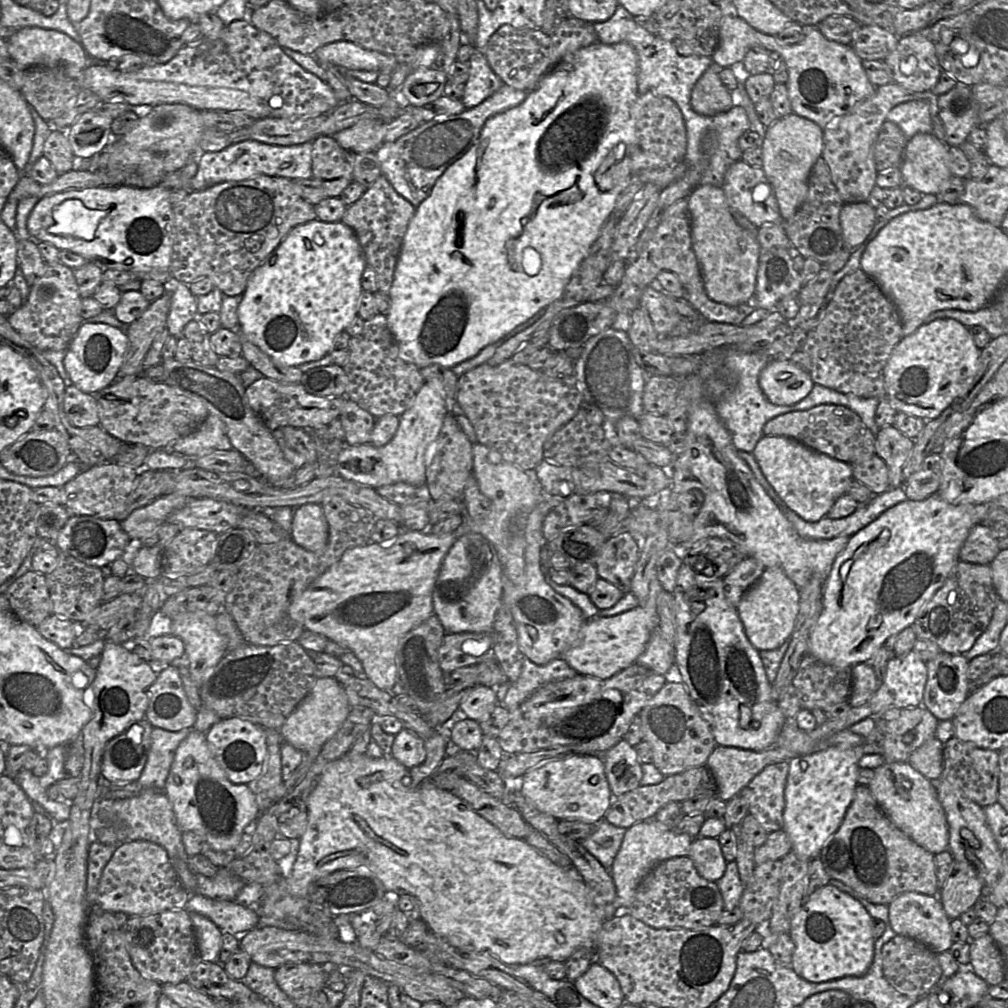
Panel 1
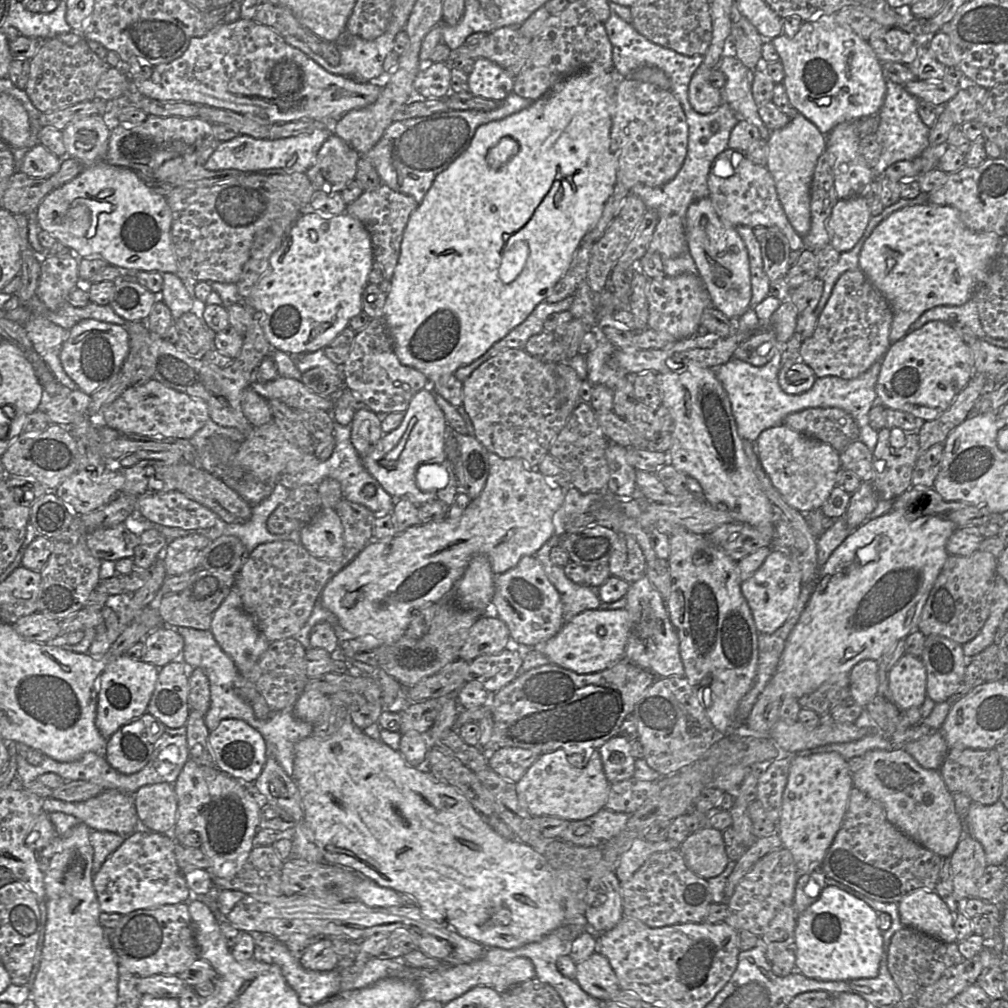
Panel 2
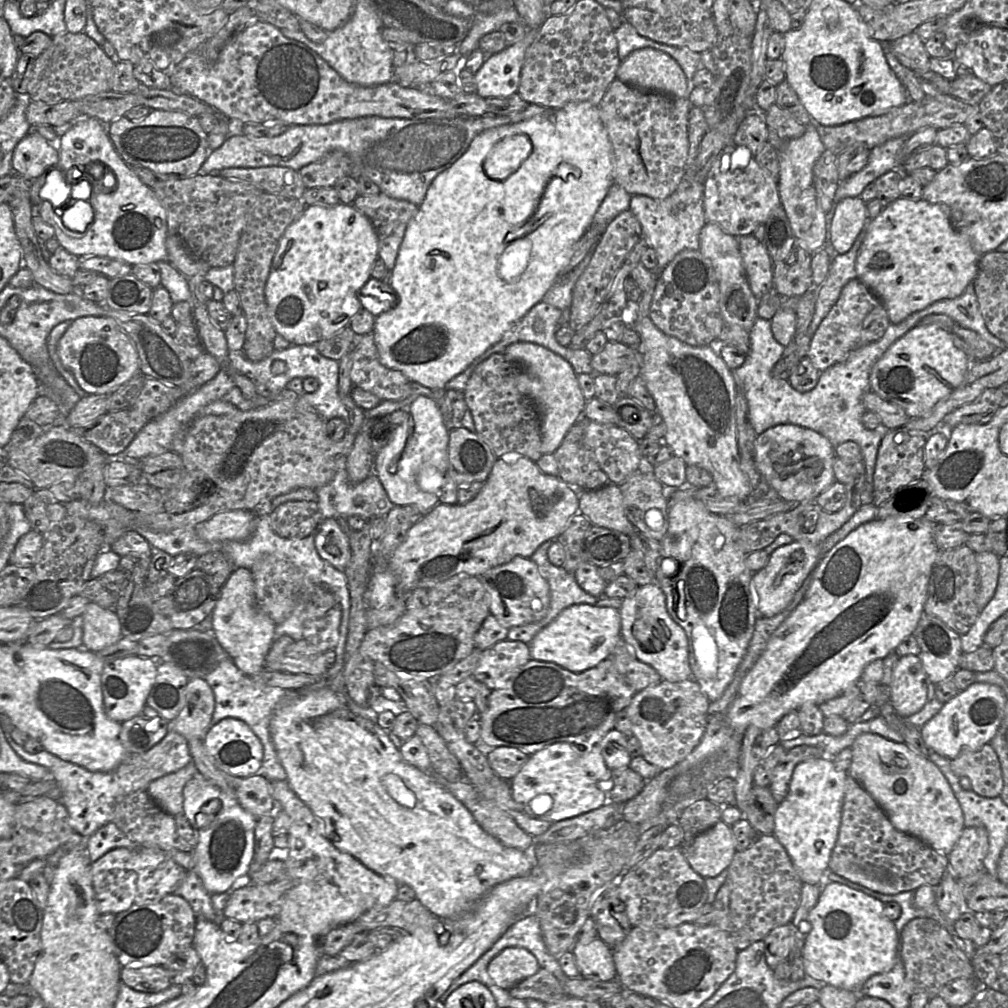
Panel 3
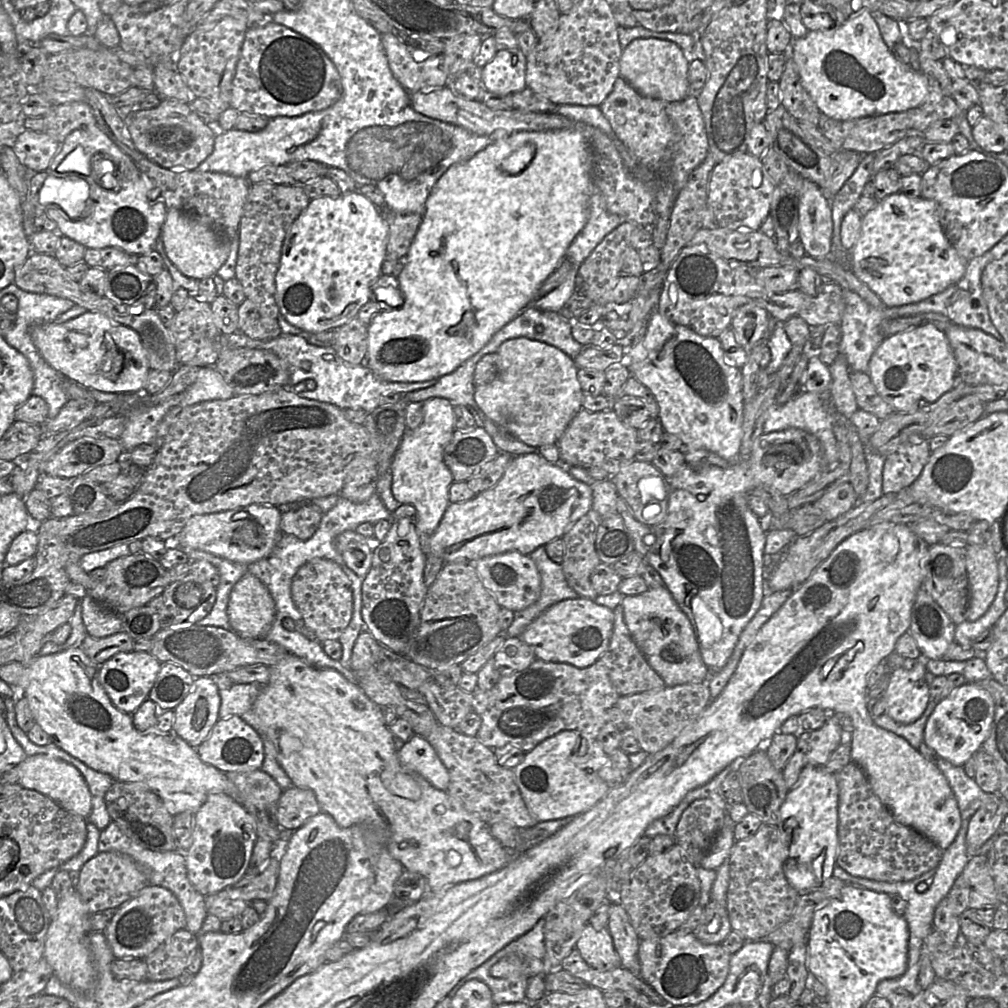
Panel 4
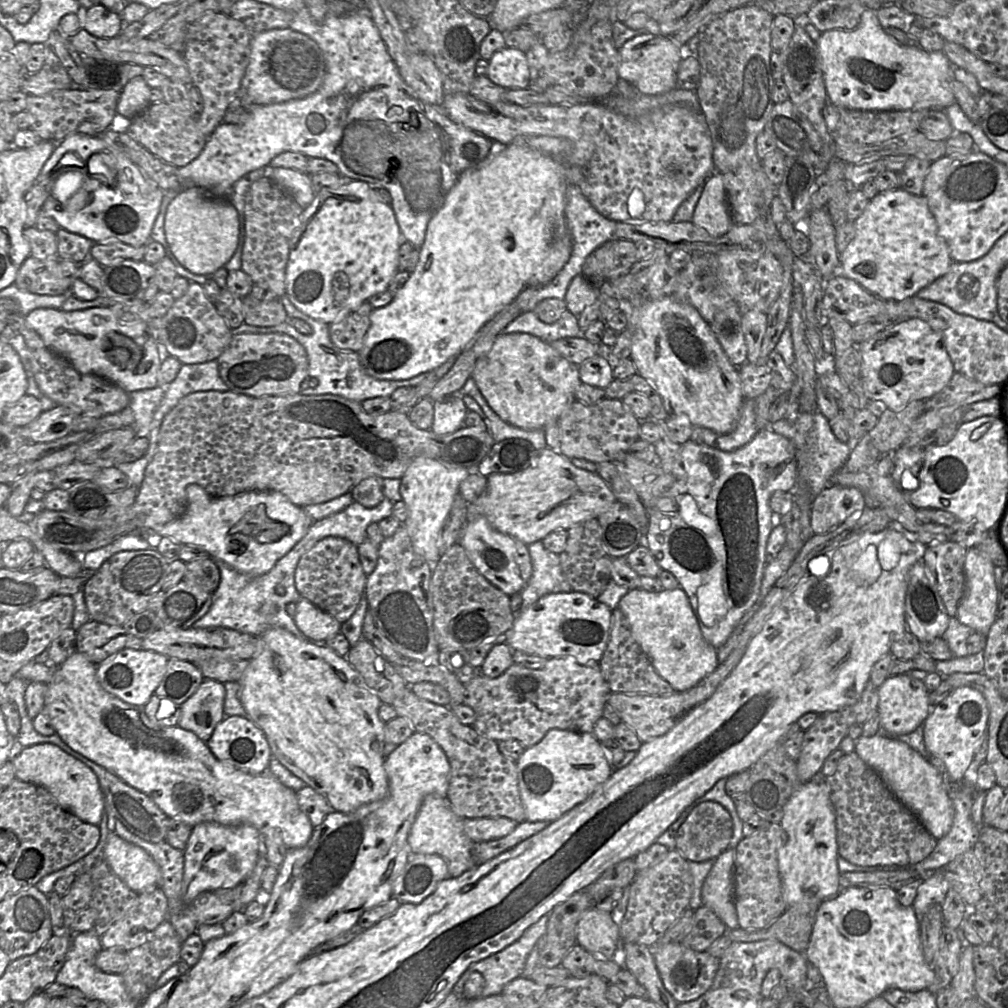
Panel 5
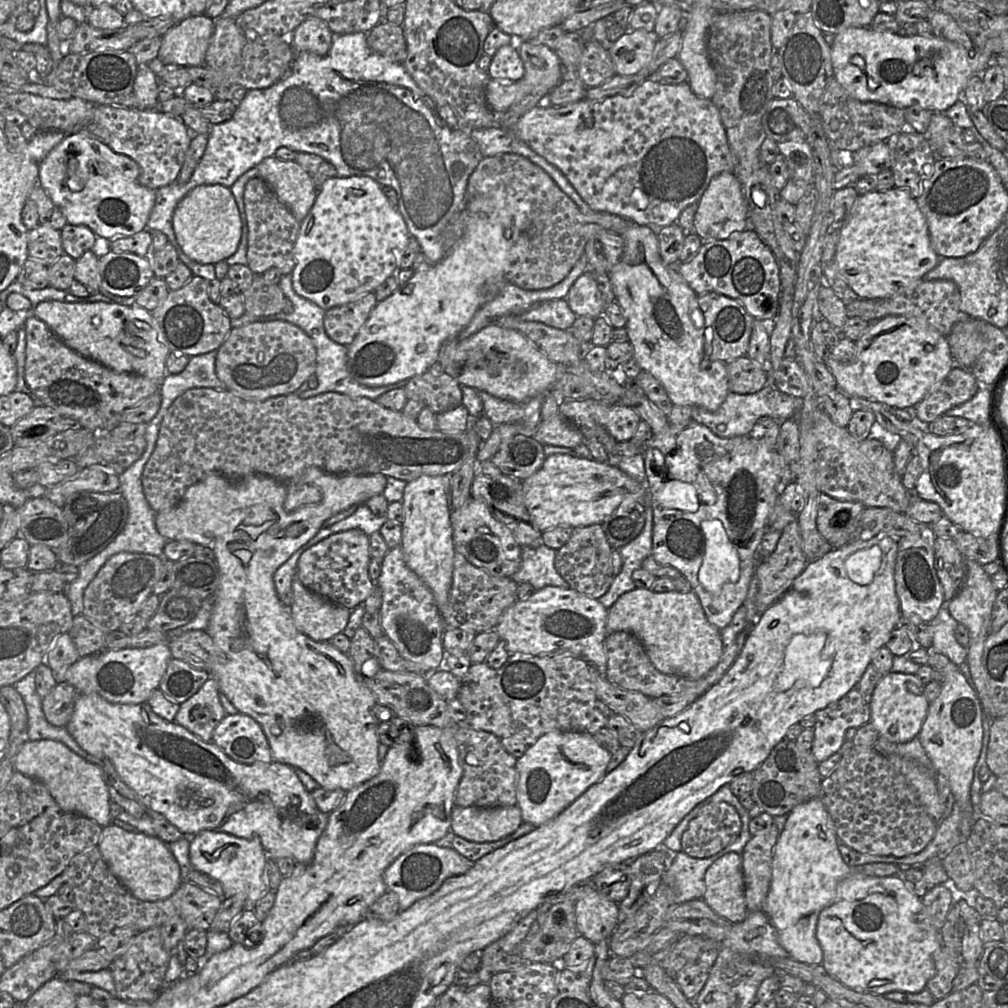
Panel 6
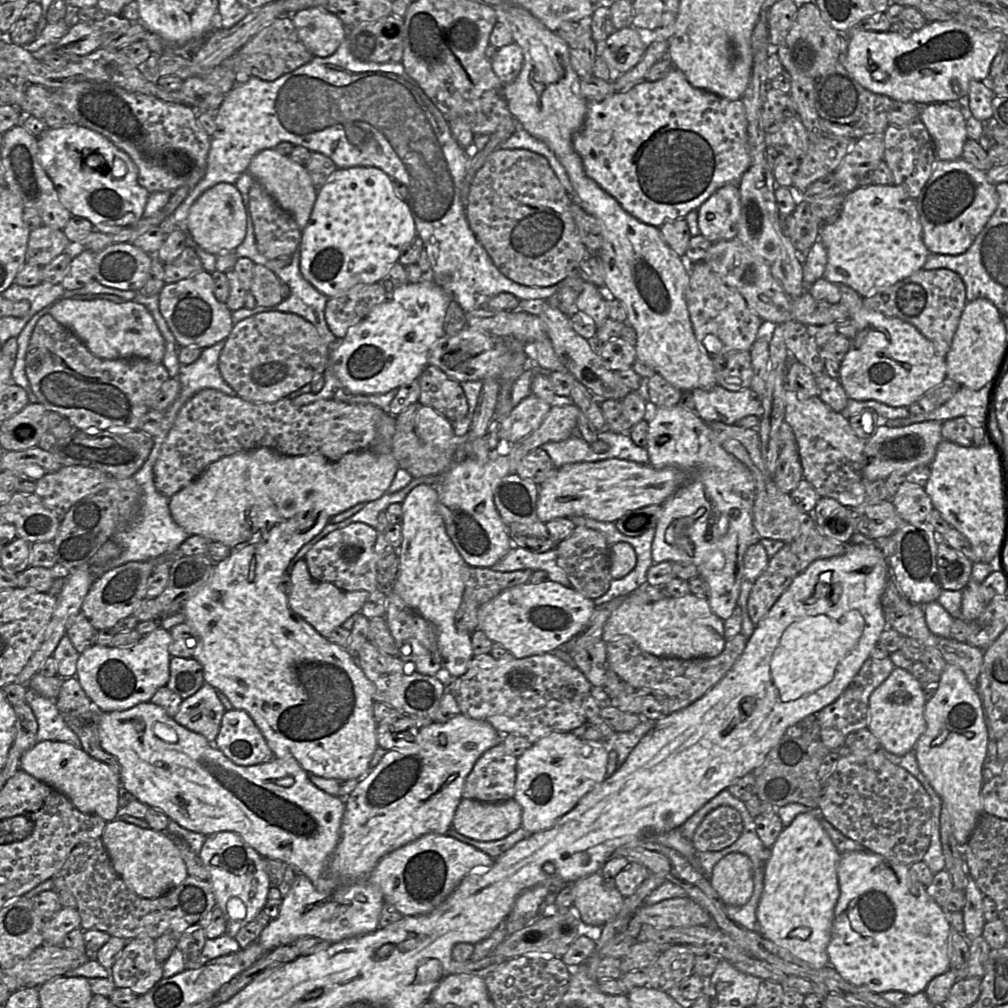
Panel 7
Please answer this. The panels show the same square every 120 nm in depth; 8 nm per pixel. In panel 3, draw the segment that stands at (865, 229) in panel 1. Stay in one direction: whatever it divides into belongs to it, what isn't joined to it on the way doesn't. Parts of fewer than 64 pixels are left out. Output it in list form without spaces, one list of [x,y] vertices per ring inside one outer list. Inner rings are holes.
[[[859,197],[842,199],[835,208],[830,240],[839,254],[848,252],[868,221],[866,203]]]

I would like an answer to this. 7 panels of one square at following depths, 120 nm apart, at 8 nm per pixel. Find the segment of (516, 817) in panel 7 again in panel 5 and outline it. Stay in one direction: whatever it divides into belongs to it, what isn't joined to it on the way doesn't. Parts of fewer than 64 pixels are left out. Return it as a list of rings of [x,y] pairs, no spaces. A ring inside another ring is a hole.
[[[507,817],[463,819],[464,832],[473,843],[500,839],[511,833],[518,824]]]

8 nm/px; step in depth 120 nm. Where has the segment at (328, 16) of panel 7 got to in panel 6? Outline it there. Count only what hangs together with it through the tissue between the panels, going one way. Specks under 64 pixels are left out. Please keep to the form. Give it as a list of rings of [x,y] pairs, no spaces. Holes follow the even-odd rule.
[[[310,16],[292,32],[292,44],[296,52],[325,55],[331,47],[332,36],[333,32],[322,19]]]

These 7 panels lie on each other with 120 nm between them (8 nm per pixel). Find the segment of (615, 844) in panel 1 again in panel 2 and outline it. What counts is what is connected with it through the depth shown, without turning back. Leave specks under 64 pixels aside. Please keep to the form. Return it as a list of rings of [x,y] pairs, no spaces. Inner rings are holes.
[[[602,808],[594,815],[570,821],[559,838],[577,846],[594,847],[616,836],[625,827],[630,814]]]

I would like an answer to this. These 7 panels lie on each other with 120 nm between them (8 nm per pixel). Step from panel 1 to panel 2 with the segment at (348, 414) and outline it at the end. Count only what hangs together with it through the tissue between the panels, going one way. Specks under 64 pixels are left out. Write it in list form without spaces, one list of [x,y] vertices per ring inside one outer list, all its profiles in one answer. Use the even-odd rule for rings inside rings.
[[[370,408],[356,410],[350,428],[352,444],[361,459],[374,448],[384,435],[380,415]]]

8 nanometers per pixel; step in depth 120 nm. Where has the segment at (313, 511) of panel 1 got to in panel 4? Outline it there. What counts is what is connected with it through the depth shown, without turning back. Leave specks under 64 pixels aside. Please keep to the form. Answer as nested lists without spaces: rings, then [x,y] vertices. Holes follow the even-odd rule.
[[[344,531],[334,540],[335,549],[341,554],[345,564],[361,578],[371,567],[374,545],[356,531]]]

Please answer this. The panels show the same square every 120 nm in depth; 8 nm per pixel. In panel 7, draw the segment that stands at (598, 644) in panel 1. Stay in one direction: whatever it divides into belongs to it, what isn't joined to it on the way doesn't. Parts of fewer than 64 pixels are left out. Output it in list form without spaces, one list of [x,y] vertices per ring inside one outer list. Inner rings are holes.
[[[545,580],[508,588],[478,608],[478,629],[500,643],[516,658],[552,653],[577,636],[587,625],[596,605],[574,588]]]

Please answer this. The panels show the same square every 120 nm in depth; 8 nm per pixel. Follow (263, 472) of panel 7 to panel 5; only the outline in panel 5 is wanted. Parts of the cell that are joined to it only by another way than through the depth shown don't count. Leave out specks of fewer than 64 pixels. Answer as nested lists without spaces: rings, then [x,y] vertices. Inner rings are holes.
[[[197,484],[186,488],[185,513],[152,532],[181,545],[206,550],[220,560],[249,576],[269,572],[308,532],[313,520],[277,491],[246,491],[234,496],[214,497]],[[272,628],[257,637],[256,652],[249,660],[249,665],[239,681],[241,686],[240,699],[246,711],[246,716],[263,730],[272,755],[293,775],[323,795],[335,811],[342,813],[350,813],[363,804],[382,800],[387,797],[389,791],[389,782],[384,768],[385,757],[383,755],[386,723],[380,719],[378,714],[382,702],[377,695],[363,685],[363,682],[358,682],[359,677],[360,675],[350,665],[347,658],[339,656],[328,646],[318,646],[310,640],[296,637],[285,629]]]

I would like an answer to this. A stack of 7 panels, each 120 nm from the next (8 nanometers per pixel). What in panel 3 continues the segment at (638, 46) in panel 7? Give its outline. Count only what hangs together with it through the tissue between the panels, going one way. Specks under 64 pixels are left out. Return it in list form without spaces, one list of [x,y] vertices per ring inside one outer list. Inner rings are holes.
[[[652,48],[631,52],[621,61],[616,77],[643,91],[687,98],[687,79],[680,65],[668,54]]]

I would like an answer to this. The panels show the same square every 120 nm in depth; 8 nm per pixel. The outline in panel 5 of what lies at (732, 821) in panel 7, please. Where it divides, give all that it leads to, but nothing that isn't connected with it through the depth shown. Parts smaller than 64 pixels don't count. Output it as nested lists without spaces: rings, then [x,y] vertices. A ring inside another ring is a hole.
[[[703,802],[689,813],[676,833],[676,850],[684,859],[692,862],[704,862],[716,859],[728,849],[733,836],[733,822],[730,813],[719,803]]]

